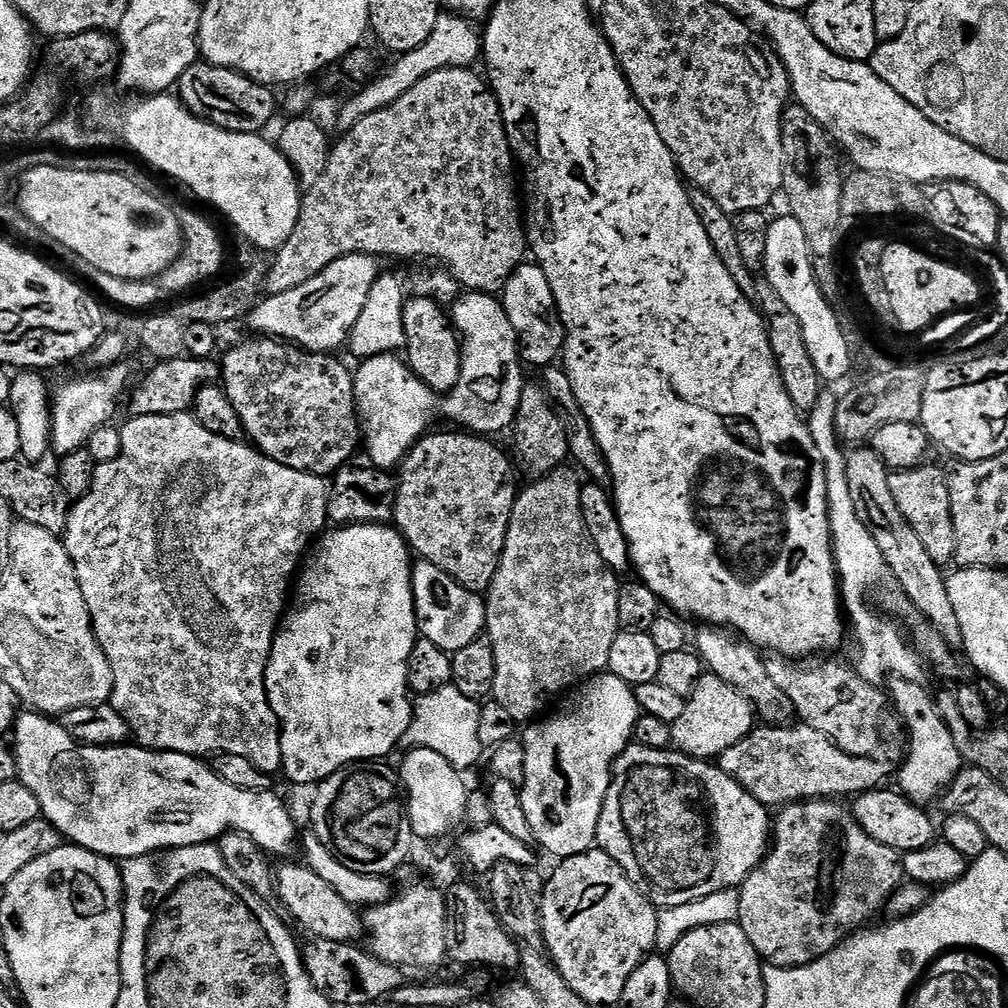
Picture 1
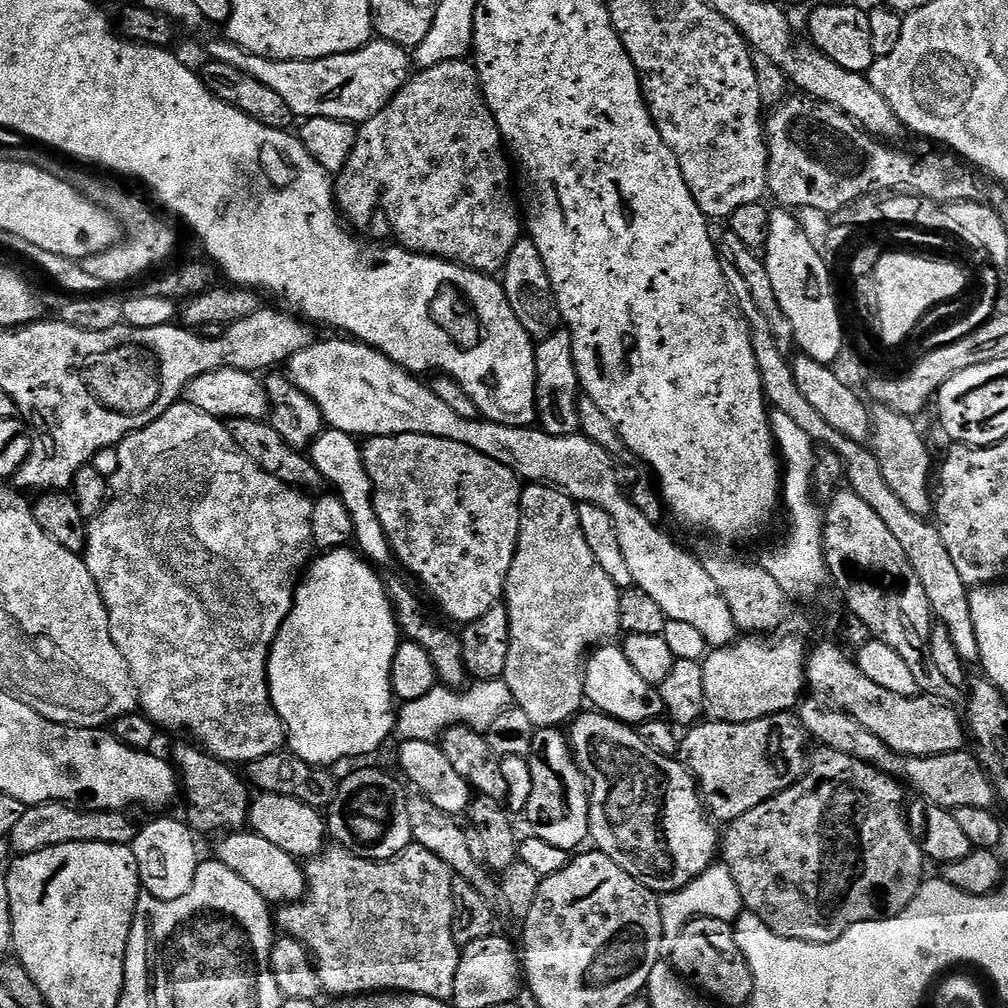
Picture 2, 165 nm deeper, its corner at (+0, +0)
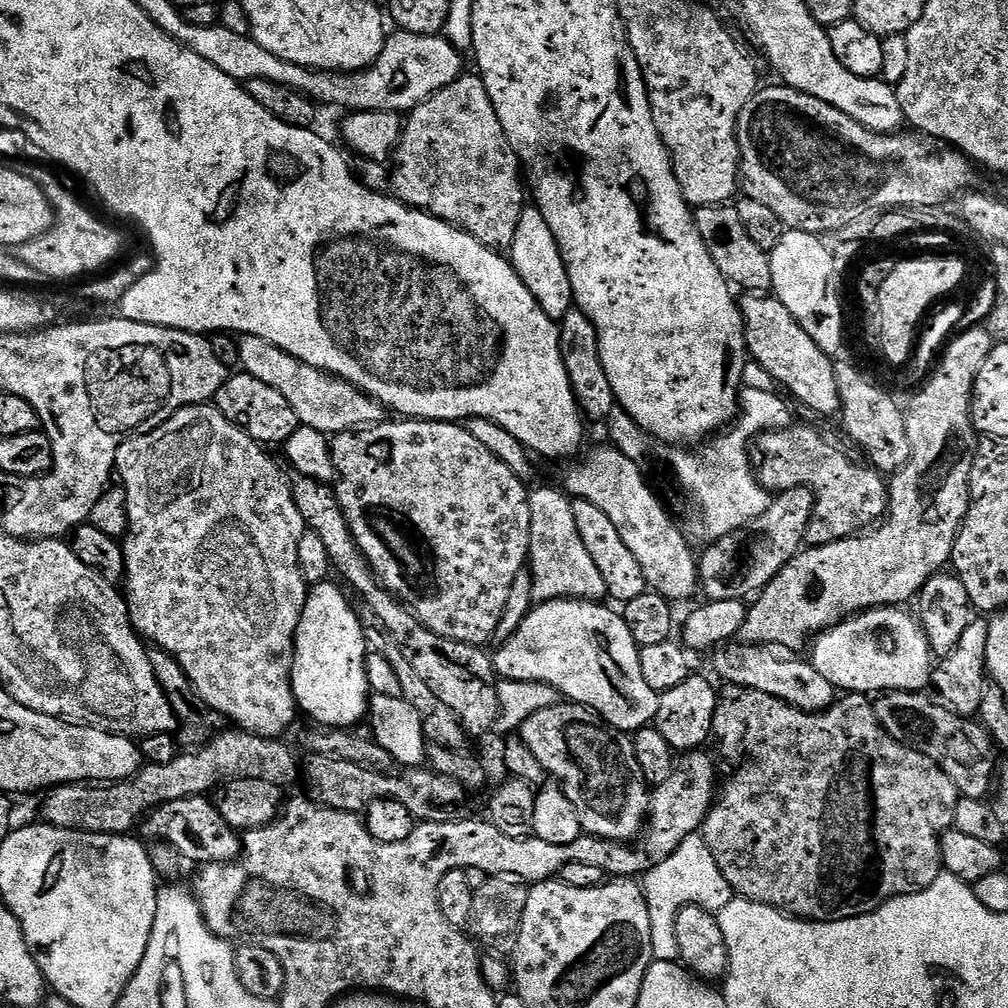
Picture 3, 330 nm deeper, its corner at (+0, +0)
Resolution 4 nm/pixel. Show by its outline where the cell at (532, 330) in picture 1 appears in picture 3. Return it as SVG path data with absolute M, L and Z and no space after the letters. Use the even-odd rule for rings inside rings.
M534 206L525 207L522 218L518 218L518 234L514 234L510 259L518 278L526 282L526 290L534 294L538 306L546 310L550 319L559 322L574 306L570 274L566 274L566 262L562 258L562 250L558 250L554 230L546 226L546 218L542 218L542 214Z

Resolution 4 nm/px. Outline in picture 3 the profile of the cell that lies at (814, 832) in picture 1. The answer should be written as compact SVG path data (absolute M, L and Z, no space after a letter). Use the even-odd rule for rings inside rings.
M728 686L719 693L712 723L713 737L717 741L729 740L732 744L741 744L749 760L725 784L723 781L718 799L704 820L702 835L718 869L722 870L737 897L777 908L779 912L787 912L798 920L830 922L878 910L888 900L926 890L940 877L940 837L954 825L954 810L960 801L960 792L952 779L930 758L926 758L926 754L894 739L878 722L873 701L864 696L867 695L844 694L829 708L803 712L774 698L774 694L762 694L762 690Z

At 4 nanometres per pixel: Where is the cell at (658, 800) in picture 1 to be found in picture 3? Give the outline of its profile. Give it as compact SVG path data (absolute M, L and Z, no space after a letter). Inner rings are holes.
M561 702L526 718L518 736L526 742L526 746L530 746L534 758L542 762L545 773L563 787L566 798L570 798L578 814L581 829L587 835L632 842L636 835L637 839L645 831L650 811L650 785L640 768L636 745L629 733L619 732L586 706Z

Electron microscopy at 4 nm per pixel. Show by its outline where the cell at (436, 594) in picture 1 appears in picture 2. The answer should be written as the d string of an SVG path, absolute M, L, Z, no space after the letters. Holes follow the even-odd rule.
M328 428L317 436L312 445L309 445L308 457L322 474L325 483L329 487L334 486L335 495L346 506L353 526L354 542L361 555L376 566L388 562L390 564L393 559L392 551L377 512L373 508L372 483L366 473L364 453L359 441L344 431Z

